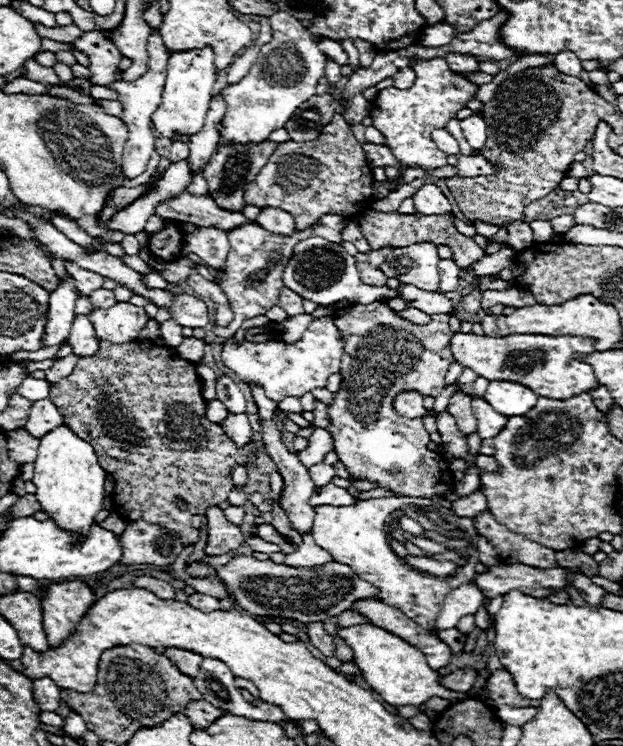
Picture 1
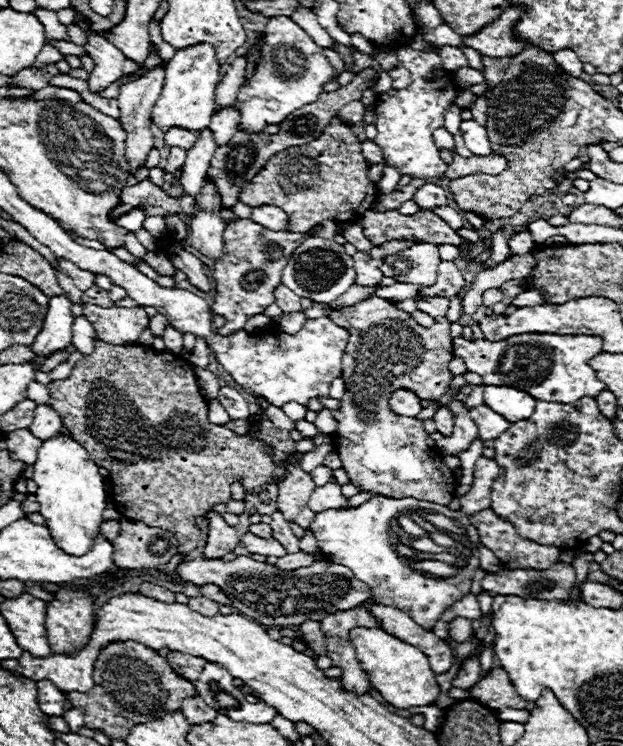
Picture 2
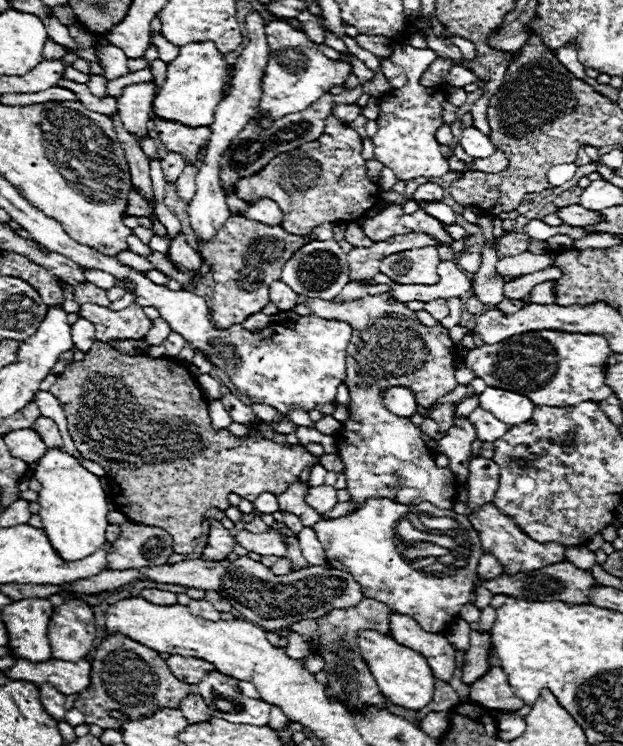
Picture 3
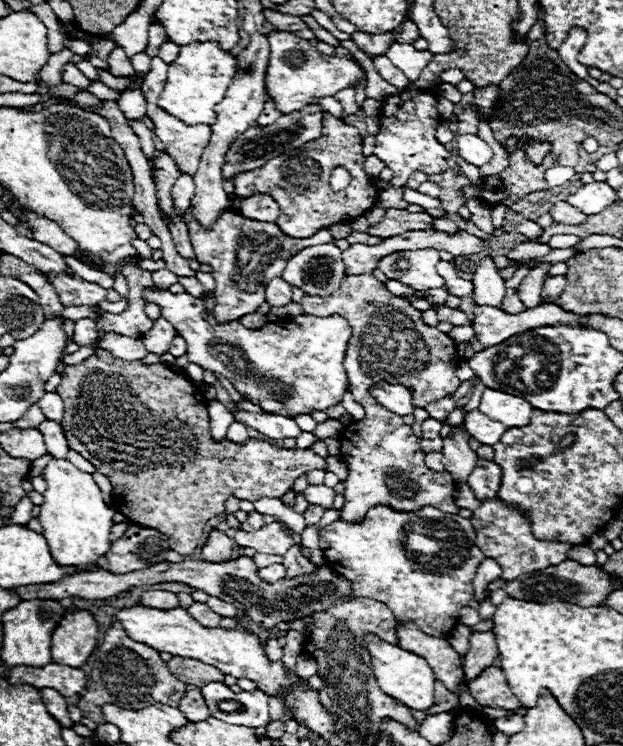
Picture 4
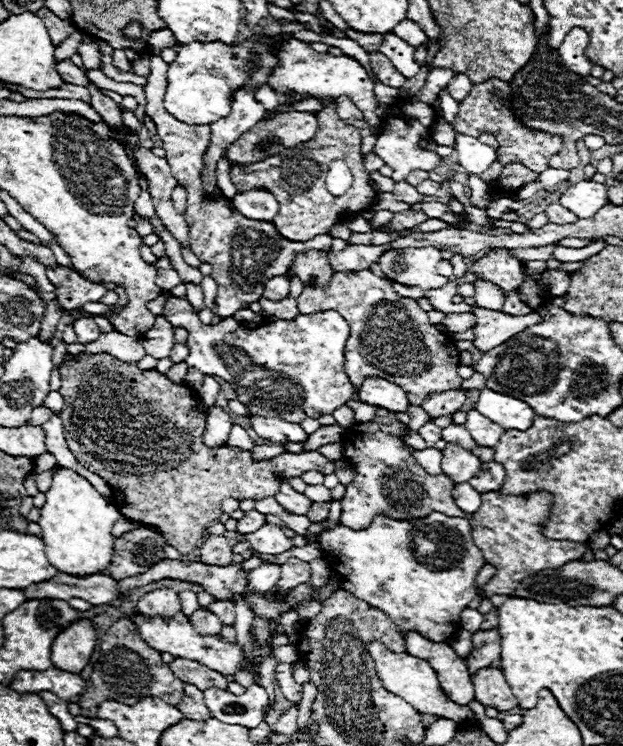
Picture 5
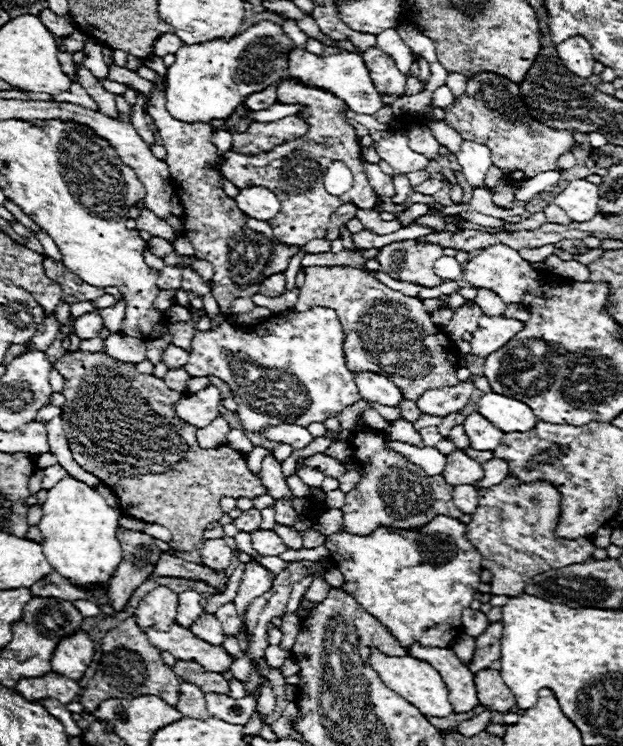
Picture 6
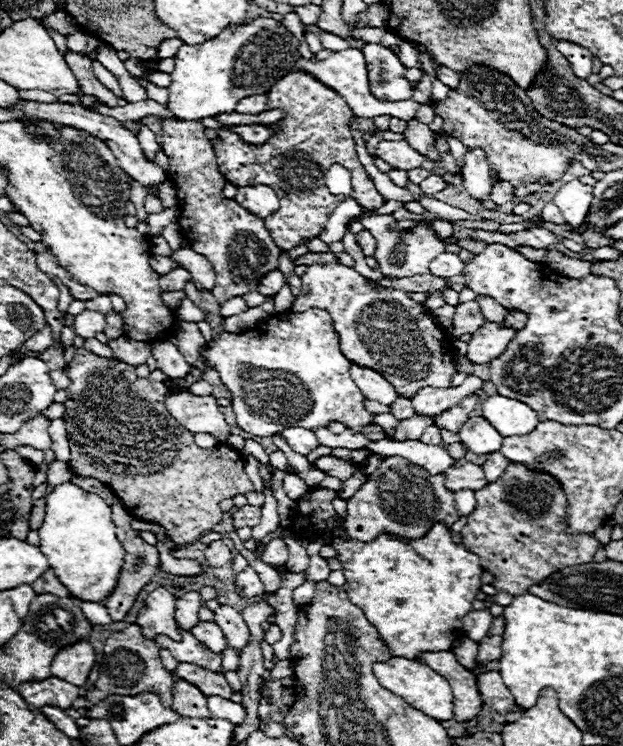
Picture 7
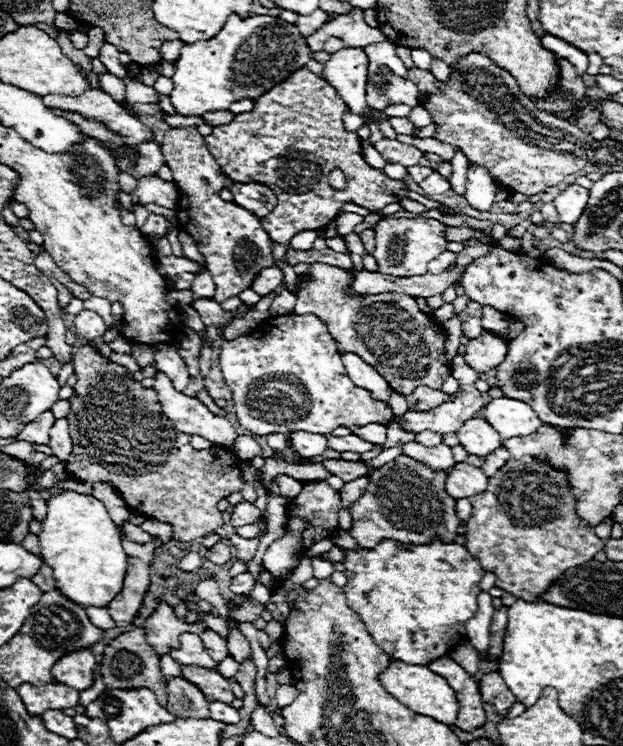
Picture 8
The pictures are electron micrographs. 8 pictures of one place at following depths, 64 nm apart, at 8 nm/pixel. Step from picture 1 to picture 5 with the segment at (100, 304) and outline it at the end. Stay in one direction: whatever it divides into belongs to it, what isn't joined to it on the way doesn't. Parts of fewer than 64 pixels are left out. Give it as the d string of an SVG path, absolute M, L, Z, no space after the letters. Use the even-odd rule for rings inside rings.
M64 266L46 268L46 276L56 286L56 296L64 310L82 308L88 302L98 302L108 292L102 284L88 282L86 278Z

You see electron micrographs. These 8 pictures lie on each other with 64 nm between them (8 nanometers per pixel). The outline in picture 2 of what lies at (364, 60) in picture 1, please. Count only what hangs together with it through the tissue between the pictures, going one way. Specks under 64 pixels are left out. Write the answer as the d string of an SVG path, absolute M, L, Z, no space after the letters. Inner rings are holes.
M352 36L352 44L354 44L362 54L370 54L370 56L376 54L376 46L370 44L364 36Z

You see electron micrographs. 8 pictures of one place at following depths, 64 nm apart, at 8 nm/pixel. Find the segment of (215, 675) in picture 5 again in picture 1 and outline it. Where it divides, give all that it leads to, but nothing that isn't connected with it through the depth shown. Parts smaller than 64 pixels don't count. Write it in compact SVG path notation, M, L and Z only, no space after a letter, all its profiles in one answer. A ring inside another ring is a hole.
M166 648L164 650L164 656L168 660L172 660L172 664L186 676L196 676L198 674L198 668L200 668L200 662L202 662L202 656L194 654L194 652L186 652L186 650L180 650L180 648Z

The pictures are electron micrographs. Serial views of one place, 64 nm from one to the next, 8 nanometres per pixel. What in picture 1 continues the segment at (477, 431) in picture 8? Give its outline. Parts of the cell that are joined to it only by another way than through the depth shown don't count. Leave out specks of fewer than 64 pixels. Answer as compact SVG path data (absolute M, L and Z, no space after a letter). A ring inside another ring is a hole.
M472 398L474 416L478 420L478 434L480 438L494 438L506 424L506 416L496 412L484 398Z

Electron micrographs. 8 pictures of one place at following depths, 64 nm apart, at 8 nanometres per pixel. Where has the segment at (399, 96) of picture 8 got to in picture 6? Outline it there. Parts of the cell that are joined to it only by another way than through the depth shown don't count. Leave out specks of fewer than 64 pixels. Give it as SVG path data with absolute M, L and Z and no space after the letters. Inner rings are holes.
M374 46L374 48L364 50L364 62L366 62L370 78L374 80L374 86L378 92L392 92L392 94L404 92L406 76L398 72L390 56L386 56L382 50Z

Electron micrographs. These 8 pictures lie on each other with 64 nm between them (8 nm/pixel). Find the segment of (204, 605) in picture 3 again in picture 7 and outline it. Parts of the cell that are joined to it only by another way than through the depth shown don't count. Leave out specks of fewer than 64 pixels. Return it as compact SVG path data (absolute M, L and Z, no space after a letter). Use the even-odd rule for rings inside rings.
M198 622L190 632L206 646L210 646L212 652L222 652L226 648L226 638L216 622Z

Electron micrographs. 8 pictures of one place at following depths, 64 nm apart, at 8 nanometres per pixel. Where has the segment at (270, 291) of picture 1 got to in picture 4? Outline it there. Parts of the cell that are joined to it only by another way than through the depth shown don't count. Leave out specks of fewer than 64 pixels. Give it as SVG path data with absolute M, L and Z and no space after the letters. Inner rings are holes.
M186 210L190 240L196 252L198 262L212 266L212 278L216 282L214 288L214 318L218 324L226 324L232 320L240 320L244 314L256 312L256 308L266 302L264 290L266 284L274 276L282 276L286 260L300 252L306 246L324 244L332 240L328 228L318 230L312 238L290 238L286 236L278 224L262 224L258 220L244 218L234 210L226 210L212 230L202 230Z

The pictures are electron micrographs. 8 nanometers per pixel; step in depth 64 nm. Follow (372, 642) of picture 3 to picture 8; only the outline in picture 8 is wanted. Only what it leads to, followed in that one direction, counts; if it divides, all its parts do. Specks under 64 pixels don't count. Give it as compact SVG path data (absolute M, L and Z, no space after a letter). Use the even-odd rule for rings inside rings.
M392 660L390 666L380 674L380 682L394 698L402 700L402 704L406 704L410 710L420 712L424 716L430 716L442 724L454 724L456 714L458 714L458 700L454 696L454 690L446 682L446 678L432 672L428 666Z

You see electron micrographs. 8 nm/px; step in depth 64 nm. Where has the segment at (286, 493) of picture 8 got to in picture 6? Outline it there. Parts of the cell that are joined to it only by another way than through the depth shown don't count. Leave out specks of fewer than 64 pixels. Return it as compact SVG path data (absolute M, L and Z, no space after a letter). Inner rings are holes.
M294 474L294 476L288 476L286 482L288 482L290 490L294 492L294 496L306 496L306 494L308 494L308 486L306 486L296 474Z

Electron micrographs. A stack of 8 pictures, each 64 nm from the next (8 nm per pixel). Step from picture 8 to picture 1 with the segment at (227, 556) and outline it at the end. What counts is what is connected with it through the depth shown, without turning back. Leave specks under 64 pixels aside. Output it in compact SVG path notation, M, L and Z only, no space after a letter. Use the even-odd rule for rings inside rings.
M210 506L206 518L208 518L208 544L206 544L208 556L228 554L244 544L246 538L242 530L226 520L224 510L220 510L218 506Z

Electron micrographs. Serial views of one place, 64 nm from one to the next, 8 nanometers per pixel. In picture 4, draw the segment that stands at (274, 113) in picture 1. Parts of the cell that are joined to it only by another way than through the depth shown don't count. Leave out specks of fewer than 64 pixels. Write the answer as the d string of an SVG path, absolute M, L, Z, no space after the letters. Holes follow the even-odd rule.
M274 30L268 34L270 42L270 66L266 72L266 94L272 98L274 108L280 114L296 112L308 106L314 98L334 96L338 90L346 86L358 86L362 78L362 70L358 64L346 58L330 58L316 50L316 46L308 40L298 38L294 32Z

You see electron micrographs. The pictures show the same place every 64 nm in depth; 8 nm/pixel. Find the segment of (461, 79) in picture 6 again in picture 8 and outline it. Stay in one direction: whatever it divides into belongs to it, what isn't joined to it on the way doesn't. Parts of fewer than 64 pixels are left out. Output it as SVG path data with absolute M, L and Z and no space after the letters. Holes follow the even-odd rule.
M432 58L432 74L434 74L434 78L436 80L440 80L440 82L448 82L448 78L450 78L450 68L442 62L442 60L436 60L436 58Z

